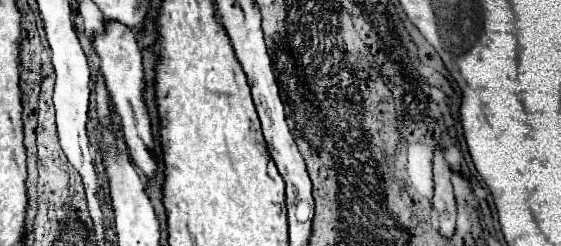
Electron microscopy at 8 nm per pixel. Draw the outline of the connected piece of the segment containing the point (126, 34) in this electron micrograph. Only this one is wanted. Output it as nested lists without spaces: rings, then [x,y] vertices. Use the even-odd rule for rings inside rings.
[[[106,22],[106,32],[96,34],[94,54],[100,58],[100,68],[102,68],[104,78],[106,78],[110,102],[122,120],[122,130],[124,130],[132,160],[148,180],[154,180],[158,164],[152,156],[154,136],[152,136],[150,114],[148,114],[148,108],[144,104],[144,68],[142,68],[142,54],[140,54],[140,48],[136,44],[136,36],[130,32],[130,28],[122,28],[122,24]]]

